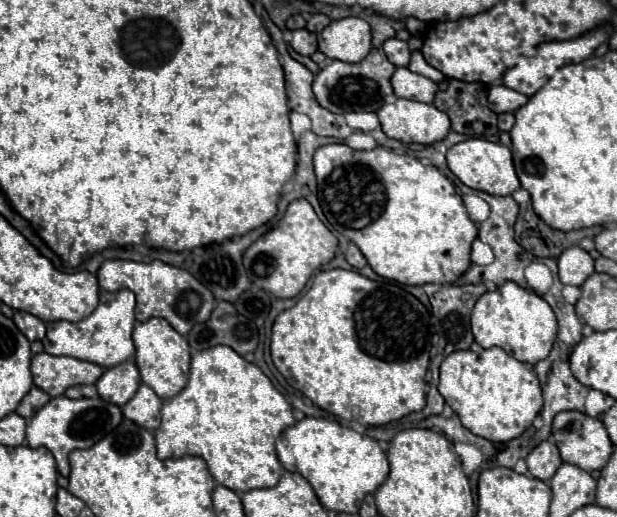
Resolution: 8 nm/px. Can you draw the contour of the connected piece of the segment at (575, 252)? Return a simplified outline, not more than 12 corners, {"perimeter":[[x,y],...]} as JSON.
{"perimeter":[[579,246],[563,250],[559,280],[581,286],[593,274],[593,258]]}

